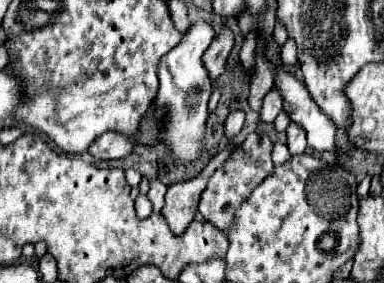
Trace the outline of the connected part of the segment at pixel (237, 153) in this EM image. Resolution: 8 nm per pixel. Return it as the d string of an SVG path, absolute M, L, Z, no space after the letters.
M250 133L244 143L232 149L230 157L212 173L206 189L200 195L198 211L204 215L206 221L216 225L220 231L232 225L232 215L236 207L272 173L274 163L270 159L270 153L272 153L272 141L264 133Z

